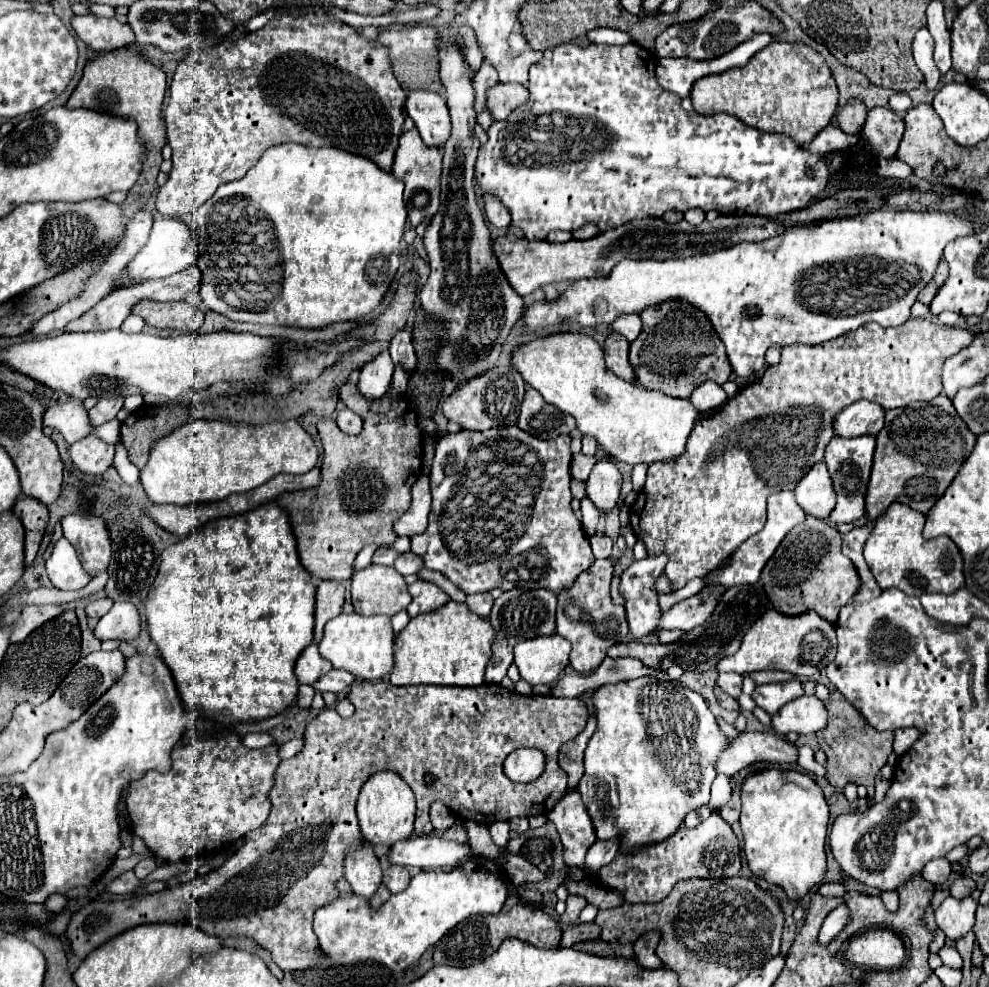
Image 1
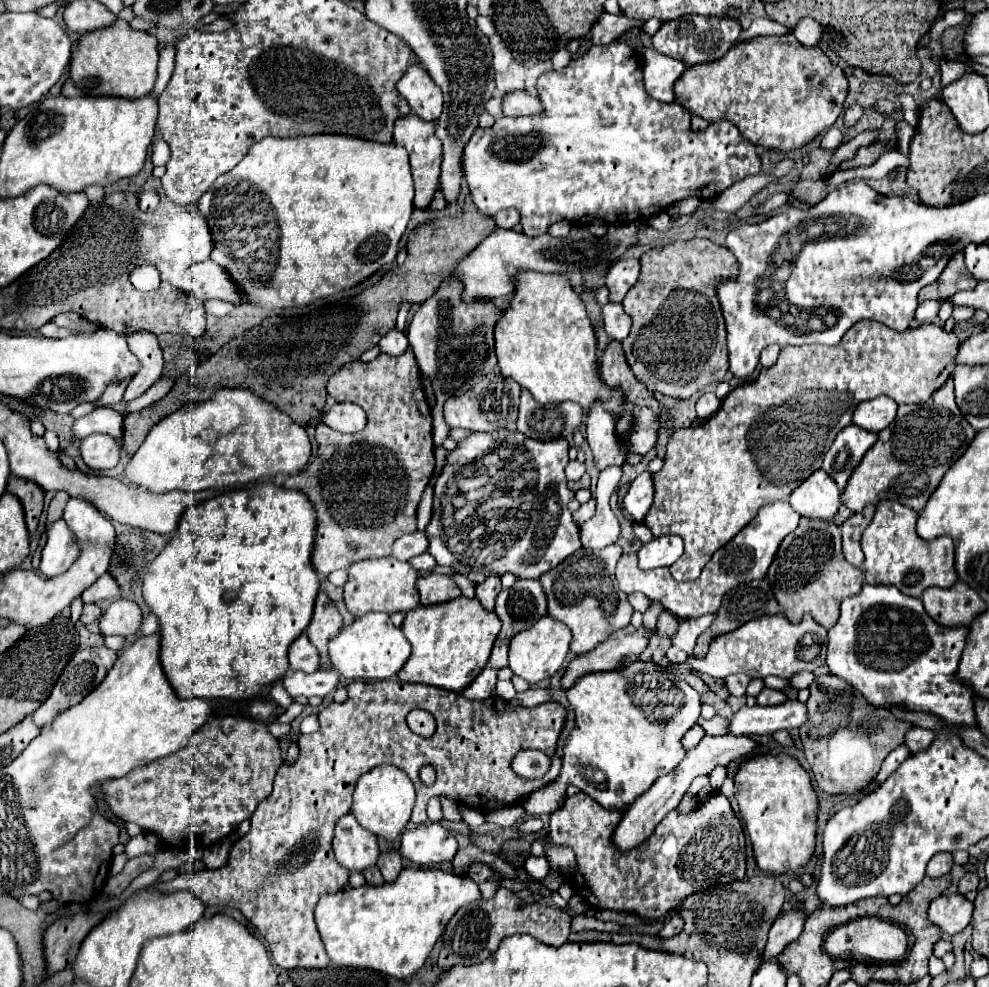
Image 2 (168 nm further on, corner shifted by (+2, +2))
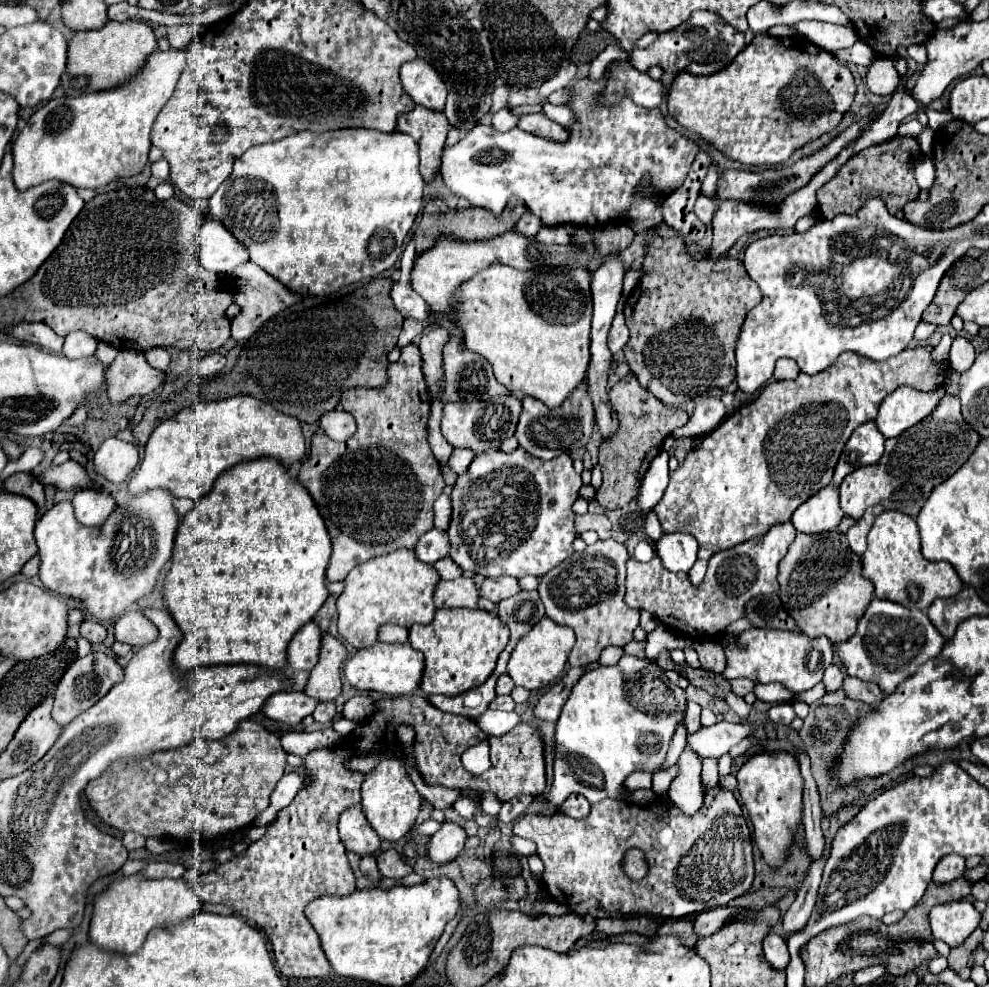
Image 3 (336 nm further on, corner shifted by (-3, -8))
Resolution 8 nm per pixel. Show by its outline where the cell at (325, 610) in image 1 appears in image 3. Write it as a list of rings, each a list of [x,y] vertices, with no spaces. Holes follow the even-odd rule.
[[[325,632],[319,662],[311,670],[309,682],[303,692],[315,700],[335,700],[341,694],[341,666],[345,658],[345,644]]]

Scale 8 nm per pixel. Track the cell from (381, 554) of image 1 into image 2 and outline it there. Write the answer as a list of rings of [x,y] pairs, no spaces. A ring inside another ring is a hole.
[[[410,532],[402,538],[398,538],[394,544],[392,544],[392,554],[396,560],[408,560],[412,556],[418,556],[426,552],[426,536],[424,532]]]

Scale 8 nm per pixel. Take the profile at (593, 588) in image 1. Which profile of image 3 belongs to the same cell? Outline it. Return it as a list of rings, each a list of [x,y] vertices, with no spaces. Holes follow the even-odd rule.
[[[613,538],[599,540],[583,552],[575,552],[541,578],[539,596],[545,604],[547,616],[575,630],[577,642],[569,654],[571,666],[587,666],[597,662],[601,650],[609,644],[625,646],[633,640],[633,630],[639,626],[639,612],[623,602],[627,560],[629,552],[623,544]]]

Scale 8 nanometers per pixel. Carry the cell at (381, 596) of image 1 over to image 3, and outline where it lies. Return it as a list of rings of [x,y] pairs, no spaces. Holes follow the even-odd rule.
[[[407,548],[353,568],[345,578],[345,590],[337,600],[339,636],[353,648],[369,648],[377,642],[381,624],[399,624],[405,628],[411,628],[413,624],[429,624],[435,616],[433,592],[439,580],[439,572],[417,560],[415,552]]]

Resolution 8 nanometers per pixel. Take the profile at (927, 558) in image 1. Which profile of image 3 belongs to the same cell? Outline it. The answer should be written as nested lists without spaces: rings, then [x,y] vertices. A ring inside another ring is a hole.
[[[885,510],[873,522],[863,554],[863,576],[873,582],[875,596],[897,602],[911,610],[927,610],[937,598],[951,598],[961,592],[963,582],[947,562],[925,562],[917,522],[897,510]]]

